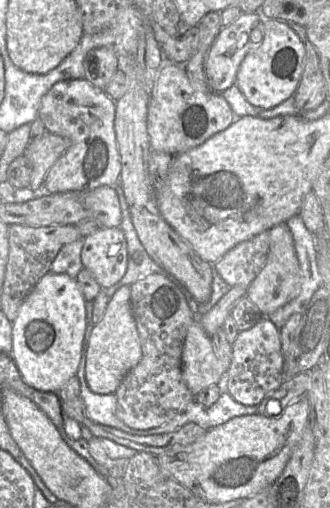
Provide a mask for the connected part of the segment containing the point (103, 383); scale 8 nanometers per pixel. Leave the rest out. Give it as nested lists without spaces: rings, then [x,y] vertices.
[[[121,286],[110,297],[103,317],[92,328],[88,339],[84,338],[84,347],[85,380],[90,390],[96,394],[114,394],[123,378],[138,364],[142,356],[129,286]]]

